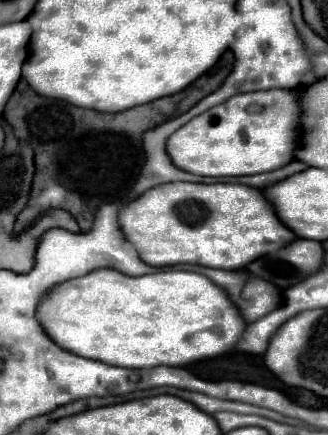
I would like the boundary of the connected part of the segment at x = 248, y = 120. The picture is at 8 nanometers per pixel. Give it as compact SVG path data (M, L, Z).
M269 89L269 91L241 93L217 107L211 107L207 113L201 113L199 117L193 117L189 123L179 127L167 139L167 155L171 163L175 163L179 169L201 177L237 177L273 171L293 161L293 151L297 149L299 141L299 117L301 109L297 91Z

